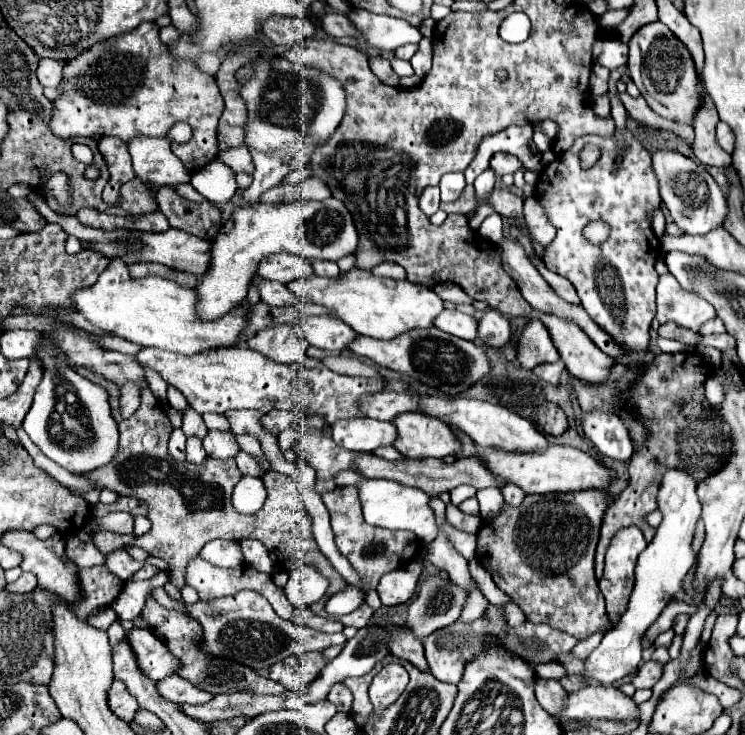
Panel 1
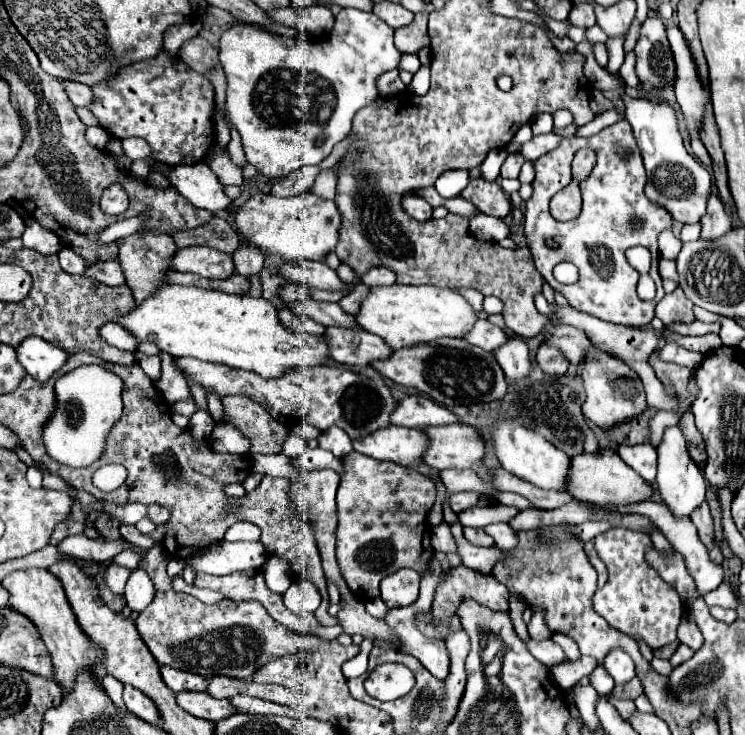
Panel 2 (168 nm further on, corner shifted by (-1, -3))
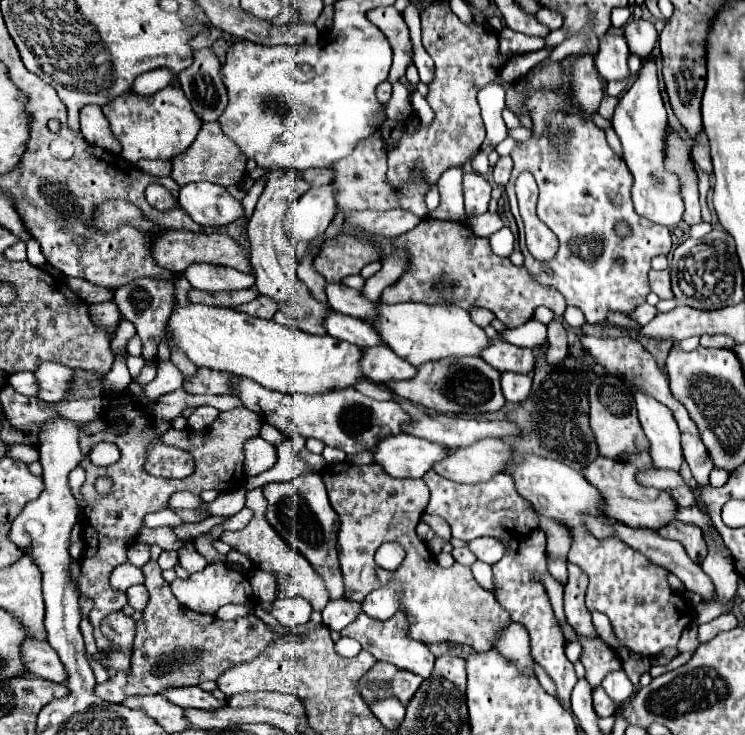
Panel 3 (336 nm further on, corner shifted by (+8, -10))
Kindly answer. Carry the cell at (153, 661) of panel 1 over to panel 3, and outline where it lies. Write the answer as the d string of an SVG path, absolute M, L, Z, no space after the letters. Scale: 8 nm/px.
M184 686L184 688L164 688L160 694L180 708L202 708L202 710L216 710L222 708L210 692L202 690L200 686Z

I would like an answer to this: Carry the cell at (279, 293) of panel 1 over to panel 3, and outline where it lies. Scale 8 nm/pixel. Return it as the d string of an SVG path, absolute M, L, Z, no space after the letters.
M330 310L322 324L330 336L344 340L344 342L350 342L350 344L356 344L360 348L382 344L382 340L378 340L374 328L370 328L370 324L366 320Z

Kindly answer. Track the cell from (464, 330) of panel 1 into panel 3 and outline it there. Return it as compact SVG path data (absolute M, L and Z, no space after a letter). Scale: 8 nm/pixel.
M490 340L486 348L482 348L480 358L494 366L496 370L512 370L520 374L530 374L534 368L534 356L528 348L518 348L514 344L502 340Z

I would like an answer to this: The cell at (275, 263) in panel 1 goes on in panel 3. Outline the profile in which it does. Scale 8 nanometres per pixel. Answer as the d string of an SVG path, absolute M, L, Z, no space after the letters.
M326 282L324 290L330 308L334 308L336 312L356 316L362 320L370 320L370 316L374 316L374 304L370 304L370 300L362 300L362 296L358 296L358 290L352 290L340 282Z

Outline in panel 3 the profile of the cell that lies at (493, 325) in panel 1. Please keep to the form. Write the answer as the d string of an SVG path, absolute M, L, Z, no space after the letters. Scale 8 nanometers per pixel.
M500 372L502 376L502 392L508 402L522 402L530 394L532 378L528 374L518 372Z

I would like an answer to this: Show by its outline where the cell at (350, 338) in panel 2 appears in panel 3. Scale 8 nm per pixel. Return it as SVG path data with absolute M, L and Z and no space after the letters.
M386 346L364 348L360 358L360 368L366 378L378 384L386 384L390 380L408 380L416 372L412 364L406 364L406 360L398 358Z

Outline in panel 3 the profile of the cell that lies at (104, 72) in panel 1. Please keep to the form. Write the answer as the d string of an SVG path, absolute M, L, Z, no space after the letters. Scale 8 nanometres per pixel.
M166 86L164 90L150 96L140 96L132 90L114 98L102 106L102 114L110 122L110 130L122 144L122 156L136 164L142 158L150 160L172 160L186 152L194 142L202 122L194 116L186 94L178 86Z

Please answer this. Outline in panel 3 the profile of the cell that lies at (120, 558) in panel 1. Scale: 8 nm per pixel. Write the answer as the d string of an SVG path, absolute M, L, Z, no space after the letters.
M142 584L140 586L130 586L126 590L126 596L128 596L128 604L134 610L144 610L146 604L148 604L148 592L146 592L146 588Z

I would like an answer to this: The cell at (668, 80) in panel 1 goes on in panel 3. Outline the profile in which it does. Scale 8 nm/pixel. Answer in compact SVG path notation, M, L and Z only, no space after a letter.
M642 18L640 20L630 20L624 26L624 36L628 40L630 54L638 56L644 62L652 56L654 44L658 40L658 34L656 34L656 28L654 28L652 22L646 22Z

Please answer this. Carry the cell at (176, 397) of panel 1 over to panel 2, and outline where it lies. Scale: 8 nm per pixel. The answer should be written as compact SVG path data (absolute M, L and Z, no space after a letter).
M135 353L135 361L137 365L141 365L141 369L151 377L151 379L159 379L161 377L161 359L159 355L143 355L143 353Z

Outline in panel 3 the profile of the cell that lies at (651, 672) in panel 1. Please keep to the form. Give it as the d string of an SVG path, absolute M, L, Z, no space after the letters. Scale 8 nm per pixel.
M598 686L594 690L594 710L598 716L614 716L614 710L618 708L618 704L604 692L602 686Z

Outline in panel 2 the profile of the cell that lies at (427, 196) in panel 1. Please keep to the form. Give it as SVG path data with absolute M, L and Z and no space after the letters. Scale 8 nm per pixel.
M405 195L403 201L401 201L401 205L403 205L403 211L405 211L409 217L417 219L417 221L427 221L427 219L431 219L433 207L431 207L423 197Z

